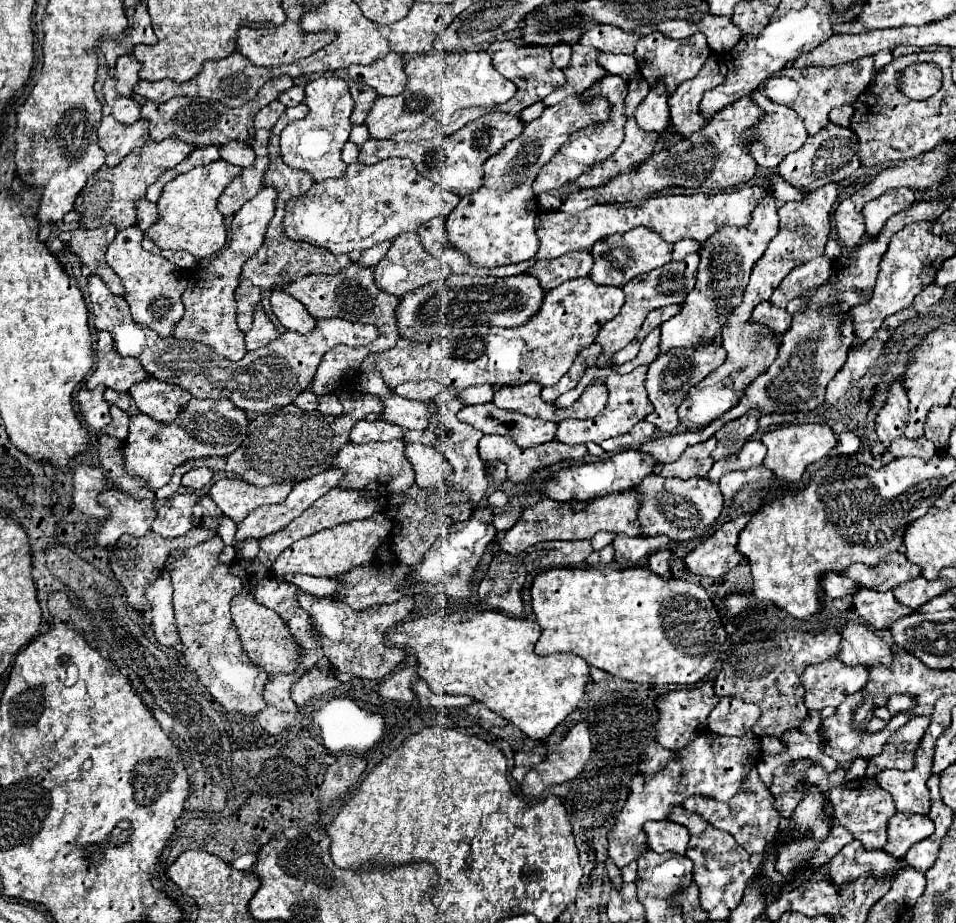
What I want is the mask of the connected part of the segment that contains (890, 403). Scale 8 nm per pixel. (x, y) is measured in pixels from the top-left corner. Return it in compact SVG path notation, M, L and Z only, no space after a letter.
M893 381L889 385L889 395L885 405L879 409L877 419L875 419L875 431L879 435L879 439L887 445L887 441L891 441L891 437L899 437L903 435L905 429L905 415L907 415L907 395L905 389L901 385L901 381Z

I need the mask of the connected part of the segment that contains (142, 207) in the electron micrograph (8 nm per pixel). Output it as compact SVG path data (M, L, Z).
M145 197L135 201L135 209L137 209L137 227L145 233L151 225L155 225L159 221L159 213L157 213L157 203L147 201Z

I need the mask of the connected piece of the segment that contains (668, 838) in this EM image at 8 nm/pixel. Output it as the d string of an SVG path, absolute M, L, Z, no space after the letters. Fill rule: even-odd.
M647 821L643 825L643 833L647 835L647 843L655 853L679 853L683 855L687 849L689 833L683 825L673 823L673 821Z

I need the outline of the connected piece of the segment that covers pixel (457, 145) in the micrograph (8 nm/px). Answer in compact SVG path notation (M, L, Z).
M489 113L479 117L477 121L467 123L463 129L449 137L433 137L427 141L411 141L411 143L393 143L389 139L379 141L379 139L369 139L361 145L359 153L359 163L363 165L375 165L383 159L391 157L407 157L413 161L415 169L419 175L427 177L429 181L441 185L443 189L465 197L475 193L481 183L483 183L483 163L499 153L509 141L519 137L523 133L523 121L517 115L511 113Z

